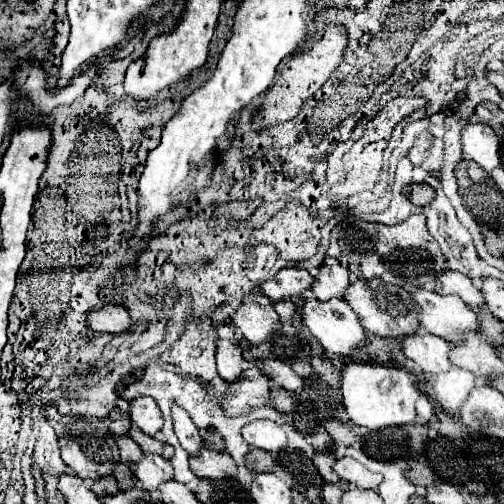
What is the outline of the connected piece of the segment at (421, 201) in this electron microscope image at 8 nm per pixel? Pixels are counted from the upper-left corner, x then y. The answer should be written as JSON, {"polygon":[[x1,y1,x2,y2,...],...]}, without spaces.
{"polygon":[[421,183,421,185,411,185,409,191,407,191,407,197,411,199,413,205,417,205,417,207,425,207,425,205,429,205,429,203,433,201,433,197,435,197,435,189,429,187,429,185,425,185,425,183]]}

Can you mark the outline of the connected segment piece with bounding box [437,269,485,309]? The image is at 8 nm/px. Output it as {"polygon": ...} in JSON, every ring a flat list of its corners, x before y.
{"polygon":[[443,271,437,275,437,293,455,293,459,295,465,303,469,303,471,309,477,309,485,303,485,297,481,295,481,289,463,273,457,271]]}

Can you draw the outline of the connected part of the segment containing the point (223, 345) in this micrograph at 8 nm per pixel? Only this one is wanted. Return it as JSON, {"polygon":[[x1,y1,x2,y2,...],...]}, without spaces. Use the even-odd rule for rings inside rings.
{"polygon":[[221,327,219,329,219,337,217,337,217,371,219,375,229,381,235,383,241,377,241,371,245,371,243,365,243,351,239,345,239,339,235,337,235,333,231,331,233,327],[223,329,229,329,229,333,223,333]]}

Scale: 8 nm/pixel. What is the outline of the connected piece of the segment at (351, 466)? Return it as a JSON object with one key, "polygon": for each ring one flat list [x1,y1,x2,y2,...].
{"polygon":[[351,457,337,459,333,469,341,479,345,479,345,481,353,483,355,487,361,487,361,489,377,489,381,485,381,481,383,481,383,475,367,471,363,465,359,465]]}

